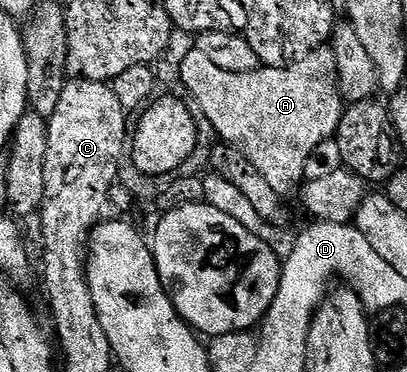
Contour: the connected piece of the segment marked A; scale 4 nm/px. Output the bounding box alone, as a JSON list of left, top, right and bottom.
[180,47,346,195]

